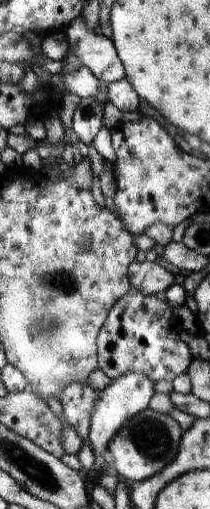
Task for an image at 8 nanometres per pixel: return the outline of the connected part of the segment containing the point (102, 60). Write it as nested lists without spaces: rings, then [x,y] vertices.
[[[82,16],[74,18],[63,32],[66,34],[69,49],[78,56],[81,65],[86,66],[96,78],[106,83],[126,78],[124,66],[118,58],[112,40],[104,34],[98,36],[88,30]]]

